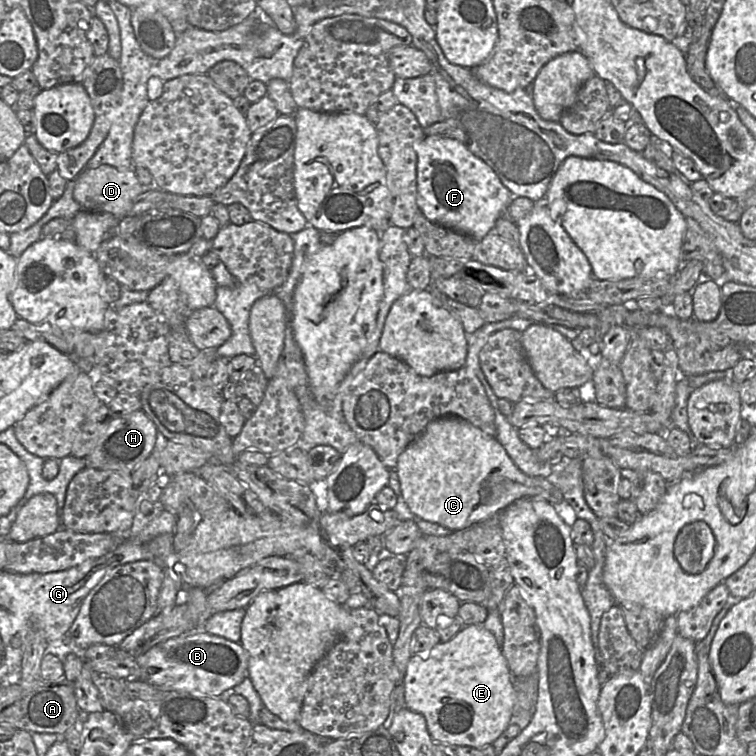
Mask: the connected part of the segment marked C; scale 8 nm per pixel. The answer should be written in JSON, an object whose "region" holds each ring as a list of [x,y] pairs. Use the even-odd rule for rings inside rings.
{"region":[[[455,415],[438,417],[401,452],[395,467],[402,497],[417,517],[437,523],[452,531],[467,529],[496,516],[520,498],[543,499],[550,504],[564,500],[562,492],[543,477],[521,472],[495,437]]]}

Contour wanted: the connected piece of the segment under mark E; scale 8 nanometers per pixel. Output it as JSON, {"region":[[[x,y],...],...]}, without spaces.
{"region":[[[482,624],[463,626],[449,641],[411,655],[403,686],[405,707],[424,716],[436,743],[482,748],[492,744],[511,723],[514,678],[502,648]]]}

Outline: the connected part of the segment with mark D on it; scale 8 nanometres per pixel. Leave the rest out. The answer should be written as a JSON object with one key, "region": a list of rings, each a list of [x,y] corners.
{"region":[[[100,165],[92,169],[84,169],[75,179],[74,199],[80,204],[81,210],[106,212],[118,218],[128,215],[135,199],[154,186],[142,185],[133,169],[119,171],[110,165]]]}

